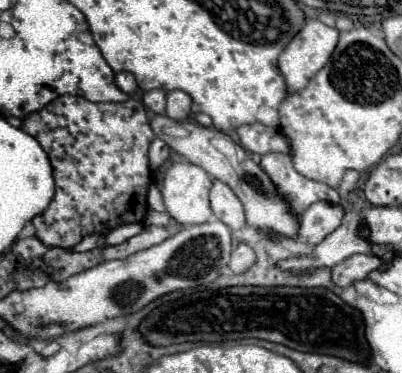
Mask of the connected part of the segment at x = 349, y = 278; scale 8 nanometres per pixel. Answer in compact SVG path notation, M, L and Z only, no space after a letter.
M354 254L332 268L332 282L336 286L350 286L356 280L364 280L370 272L382 266L382 258L374 254Z

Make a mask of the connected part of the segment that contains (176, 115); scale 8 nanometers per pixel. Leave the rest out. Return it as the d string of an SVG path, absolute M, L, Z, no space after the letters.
M172 90L168 92L168 104L166 104L166 116L172 120L186 120L190 116L190 96L184 94L182 90Z

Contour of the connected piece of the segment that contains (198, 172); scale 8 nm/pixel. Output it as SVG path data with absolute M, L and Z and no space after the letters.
M190 162L172 164L160 184L168 214L182 226L212 220L208 202L210 186L212 178L200 166Z

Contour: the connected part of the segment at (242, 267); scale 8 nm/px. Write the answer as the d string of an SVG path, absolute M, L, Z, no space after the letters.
M238 244L232 250L232 260L230 260L230 270L232 272L236 272L236 274L248 272L254 264L256 264L256 254L254 254L254 250L250 246Z

